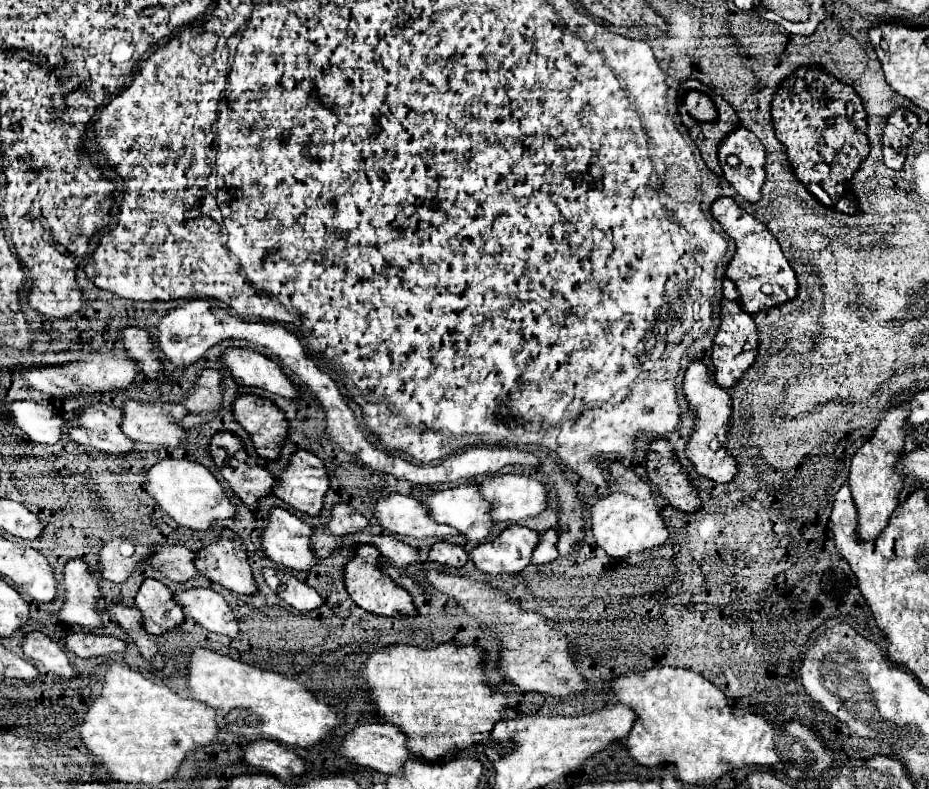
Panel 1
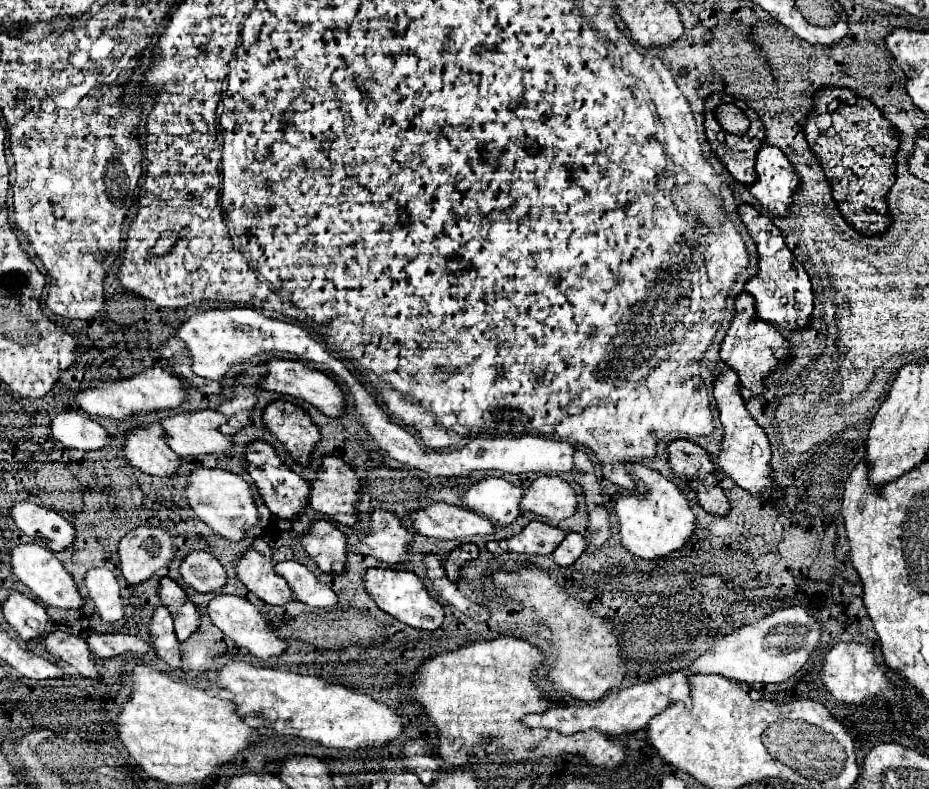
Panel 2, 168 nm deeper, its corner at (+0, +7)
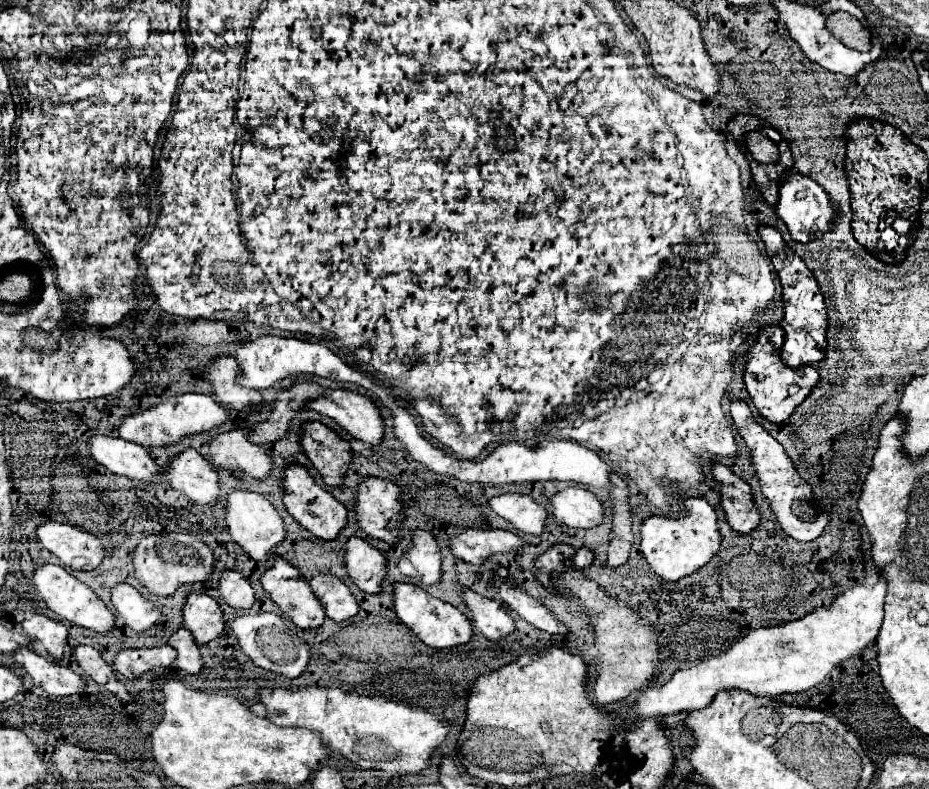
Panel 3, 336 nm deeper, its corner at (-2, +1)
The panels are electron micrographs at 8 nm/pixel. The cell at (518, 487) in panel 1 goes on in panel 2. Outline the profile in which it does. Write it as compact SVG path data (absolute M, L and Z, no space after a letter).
M541 476L533 480L523 494L521 510L529 510L549 522L559 522L575 514L577 510L575 488L559 476Z

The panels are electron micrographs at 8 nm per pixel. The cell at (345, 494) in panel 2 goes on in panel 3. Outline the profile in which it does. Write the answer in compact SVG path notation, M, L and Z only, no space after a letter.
M363 478L351 512L367 536L395 544L399 540L399 510L401 490L393 482L381 478Z

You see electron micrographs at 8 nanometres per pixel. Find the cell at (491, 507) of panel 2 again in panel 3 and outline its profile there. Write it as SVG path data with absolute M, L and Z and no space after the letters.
M499 494L489 500L489 508L527 534L541 534L547 512L525 494Z

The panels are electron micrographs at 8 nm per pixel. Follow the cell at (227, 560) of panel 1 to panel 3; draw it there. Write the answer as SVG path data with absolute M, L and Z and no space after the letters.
M275 554L273 566L261 574L259 582L281 614L299 628L317 628L323 624L323 606L309 590L305 578L281 556Z

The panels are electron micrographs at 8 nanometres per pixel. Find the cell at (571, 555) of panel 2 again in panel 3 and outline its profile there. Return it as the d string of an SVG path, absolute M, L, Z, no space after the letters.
M583 546L583 548L579 548L579 550L575 552L575 556L573 556L573 558L565 560L565 564L567 564L567 566L577 568L577 570L587 568L591 562L593 562L593 552L591 552L589 548L585 548L585 546Z

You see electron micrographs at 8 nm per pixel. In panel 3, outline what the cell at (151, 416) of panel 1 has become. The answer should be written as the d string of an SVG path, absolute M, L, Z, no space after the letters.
M235 428L229 432L221 432L207 442L209 462L215 468L241 470L253 478L267 476L271 468L271 460L261 450L261 446L247 440L247 430Z

